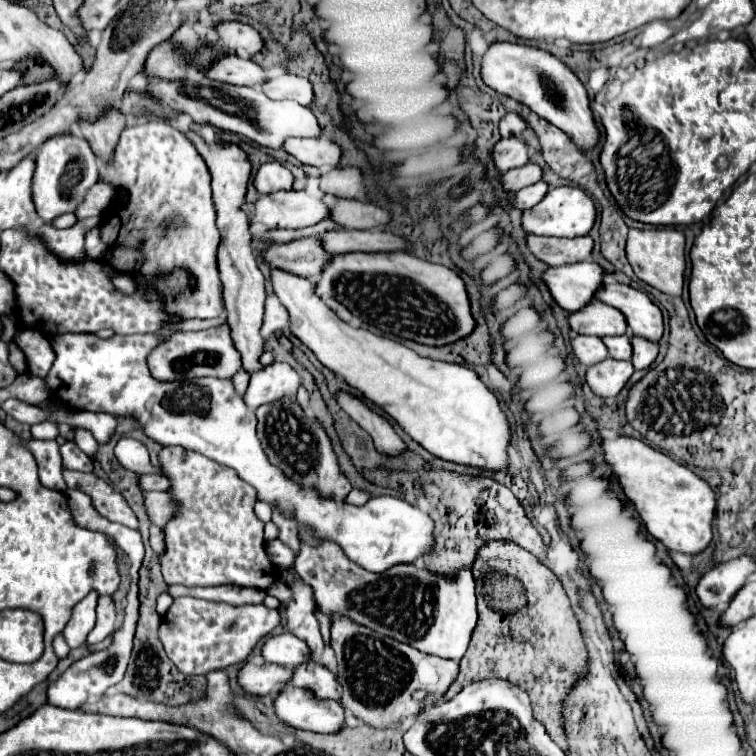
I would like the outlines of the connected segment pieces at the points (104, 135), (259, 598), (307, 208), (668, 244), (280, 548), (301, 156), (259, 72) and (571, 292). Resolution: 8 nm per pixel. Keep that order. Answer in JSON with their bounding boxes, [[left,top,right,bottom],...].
[[78,106,126,162],[168,585,268,606],[254,192,330,228],[626,228,686,296],[272,540,296,568],[284,138,342,168],[206,54,268,86],[542,260,604,312]]

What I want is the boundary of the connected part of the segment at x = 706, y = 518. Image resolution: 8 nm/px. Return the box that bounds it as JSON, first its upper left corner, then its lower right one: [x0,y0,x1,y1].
[600,436,716,554]

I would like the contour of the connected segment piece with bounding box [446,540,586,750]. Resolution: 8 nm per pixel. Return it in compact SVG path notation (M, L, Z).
M504 540L488 542L480 550L478 560L474 562L474 576L486 576L482 595L481 590L480 593L476 593L478 621L474 628L474 634L472 634L472 640L470 640L470 646L460 662L460 674L454 680L454 684L448 688L446 698L448 700L454 698L464 686L478 682L482 678L504 678L508 682L514 682L518 688L522 688L530 696L532 712L534 712L536 720L544 724L550 738L562 750L568 750L568 744L566 744L566 738L562 732L562 724L560 724L562 722L560 710L562 710L564 698L574 688L576 680L580 680L580 676L586 674L584 672L586 670L586 650L584 650L584 642L582 642L582 634L580 634L576 616L570 608L570 600L568 600L566 592L562 590L560 580L530 552L522 550L516 544L504 542Z

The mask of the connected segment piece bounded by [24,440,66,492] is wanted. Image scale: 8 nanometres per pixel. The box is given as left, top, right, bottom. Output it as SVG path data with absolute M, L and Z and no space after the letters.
M28 440L24 446L34 454L38 462L40 484L50 490L66 492L66 482L62 478L62 458L56 440Z

